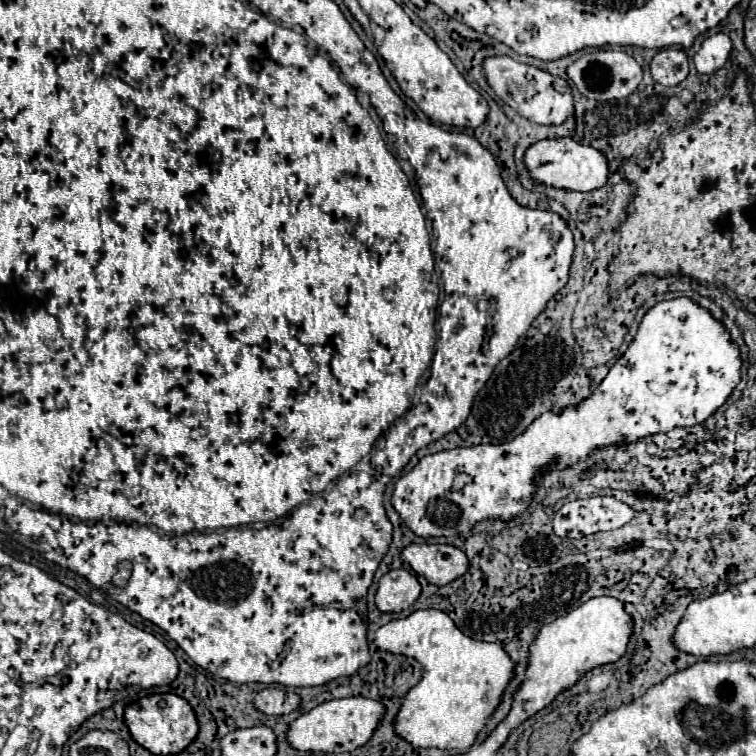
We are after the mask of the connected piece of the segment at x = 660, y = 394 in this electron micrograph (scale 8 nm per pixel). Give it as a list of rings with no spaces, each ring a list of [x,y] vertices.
[[[690,298],[658,302],[646,312],[640,322],[636,340],[628,346],[626,354],[610,368],[608,376],[594,390],[594,396],[574,408],[566,408],[562,414],[542,414],[528,426],[524,434],[516,436],[512,442],[498,446],[480,444],[474,448],[442,450],[420,458],[420,462],[408,474],[396,480],[392,506],[396,508],[404,524],[422,538],[468,532],[476,522],[486,518],[510,520],[528,508],[530,496],[536,492],[532,478],[540,468],[566,468],[572,462],[586,460],[598,446],[632,442],[638,436],[668,432],[676,426],[700,424],[726,402],[738,382],[740,352],[738,346],[730,342],[730,336],[722,330],[722,324],[714,320],[708,310],[696,306]]]

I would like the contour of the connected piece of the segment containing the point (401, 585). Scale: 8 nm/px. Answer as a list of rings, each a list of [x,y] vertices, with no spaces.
[[[406,570],[386,572],[376,590],[376,606],[380,612],[402,612],[420,596],[420,584]]]

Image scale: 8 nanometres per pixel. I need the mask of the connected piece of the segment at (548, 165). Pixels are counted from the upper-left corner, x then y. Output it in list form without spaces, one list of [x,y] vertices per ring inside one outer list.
[[[550,138],[532,144],[524,152],[524,166],[536,184],[562,188],[562,190],[592,192],[596,188],[602,188],[608,180],[608,164],[602,152],[594,150],[592,146],[582,146],[572,138]]]

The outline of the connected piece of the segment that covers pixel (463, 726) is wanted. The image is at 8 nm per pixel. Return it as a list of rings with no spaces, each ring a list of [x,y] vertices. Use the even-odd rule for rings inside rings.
[[[416,610],[406,618],[390,620],[374,634],[378,650],[414,656],[422,666],[422,680],[402,698],[394,732],[414,748],[440,748],[466,752],[512,678],[514,662],[498,644],[464,636],[442,610]]]

